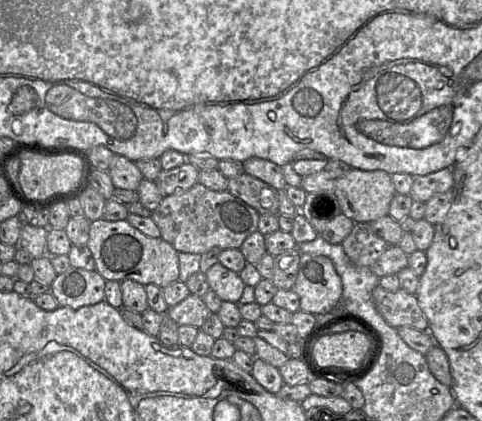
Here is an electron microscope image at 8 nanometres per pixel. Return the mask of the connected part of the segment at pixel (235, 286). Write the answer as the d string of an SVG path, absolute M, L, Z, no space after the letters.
M217 262L211 266L205 274L210 289L213 290L222 301L238 304L246 286L239 273Z

